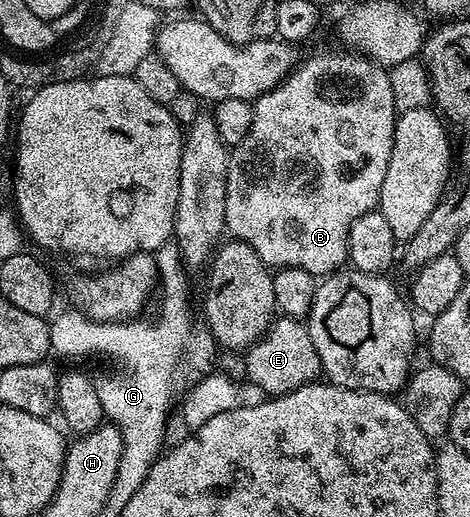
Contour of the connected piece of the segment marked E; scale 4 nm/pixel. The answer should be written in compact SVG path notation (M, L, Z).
M278 316L269 329L249 346L244 357L244 376L266 395L288 393L291 389L312 385L323 373L319 351L315 351L315 343L311 343L308 324L296 317Z

